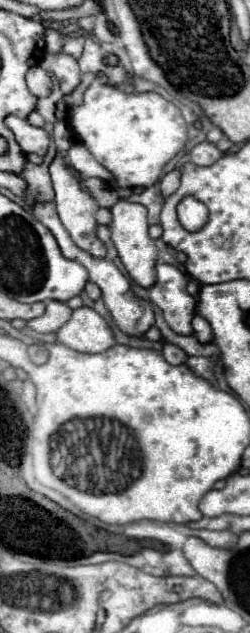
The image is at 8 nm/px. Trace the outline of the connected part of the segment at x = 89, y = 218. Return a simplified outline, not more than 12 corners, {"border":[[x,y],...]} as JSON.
{"border":[[63,157],[49,171],[57,213],[77,247],[105,259],[95,237],[99,205]]}

